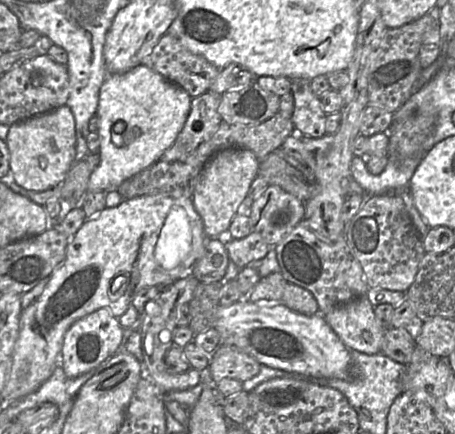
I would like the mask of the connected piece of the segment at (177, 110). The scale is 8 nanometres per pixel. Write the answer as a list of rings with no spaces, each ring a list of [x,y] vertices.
[[[139,65],[125,73],[109,74],[101,86],[96,112],[100,163],[90,176],[87,191],[117,190],[125,180],[157,162],[183,129],[191,110],[191,101],[192,97],[186,90],[144,65]]]

